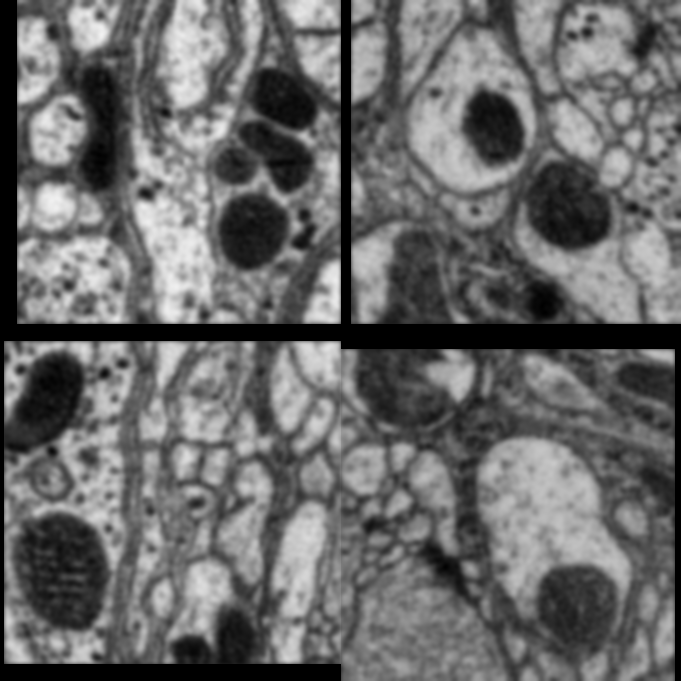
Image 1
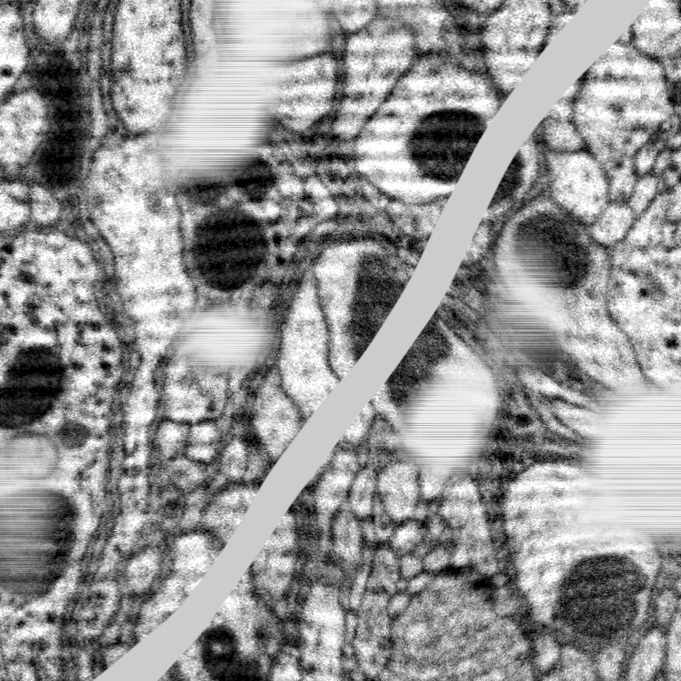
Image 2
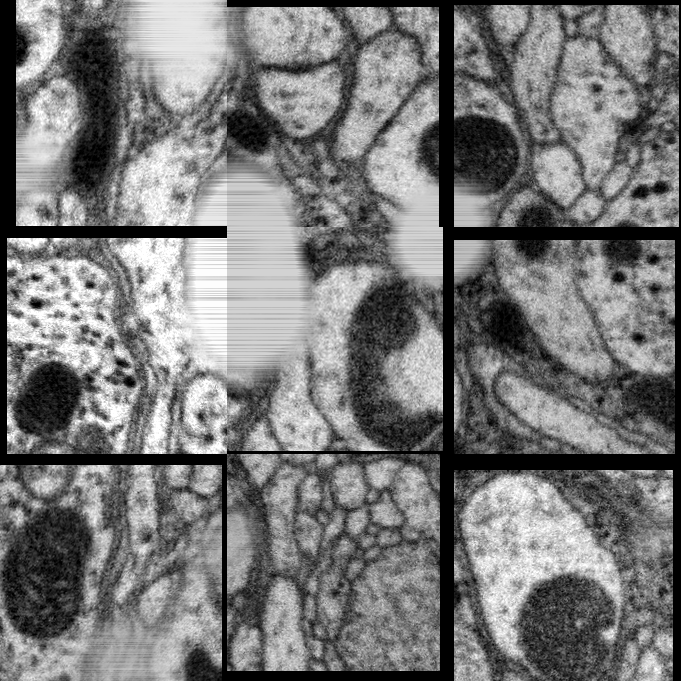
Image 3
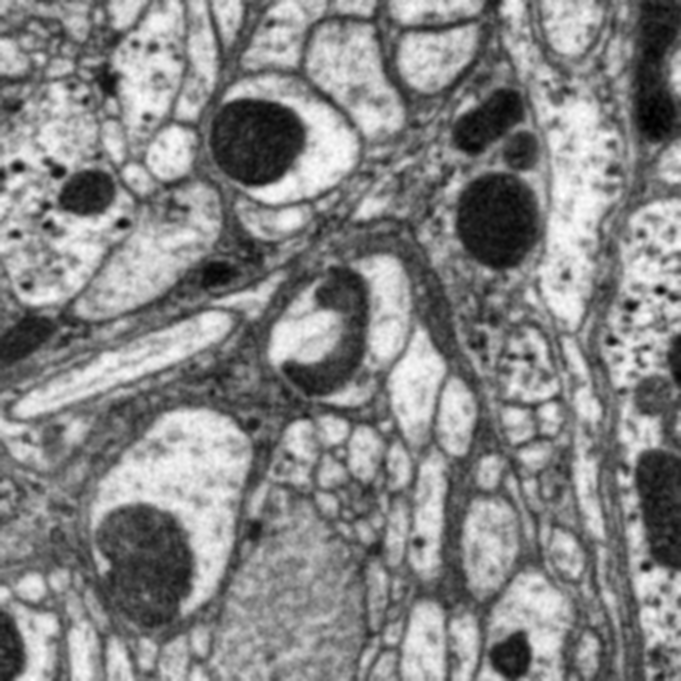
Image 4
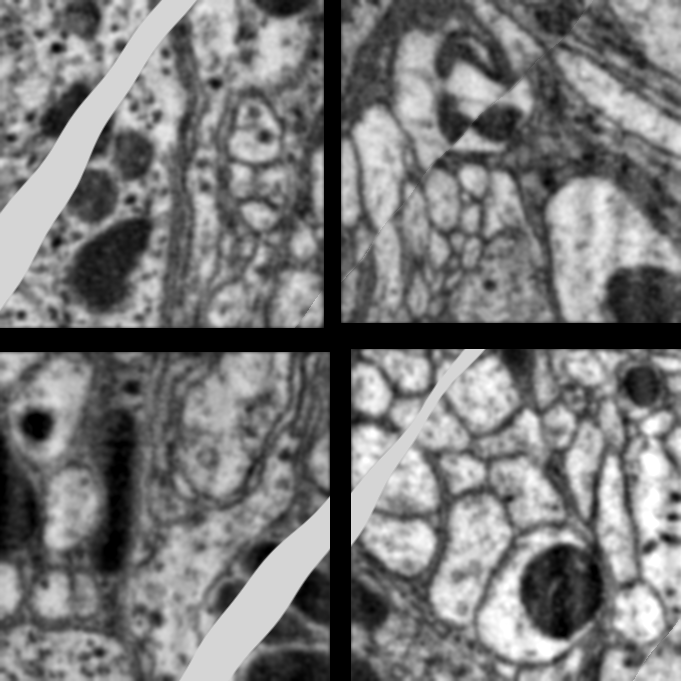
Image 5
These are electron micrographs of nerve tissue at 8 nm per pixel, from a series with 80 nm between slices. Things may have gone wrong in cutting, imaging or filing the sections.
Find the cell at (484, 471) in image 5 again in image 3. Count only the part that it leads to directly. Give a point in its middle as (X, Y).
(368, 17)

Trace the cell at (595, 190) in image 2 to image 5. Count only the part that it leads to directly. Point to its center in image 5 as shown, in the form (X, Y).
(638, 615)

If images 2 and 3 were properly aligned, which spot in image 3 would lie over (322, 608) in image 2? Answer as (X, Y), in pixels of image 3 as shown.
(285, 574)

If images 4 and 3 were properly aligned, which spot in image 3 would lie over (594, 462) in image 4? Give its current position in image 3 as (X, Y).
(132, 516)

